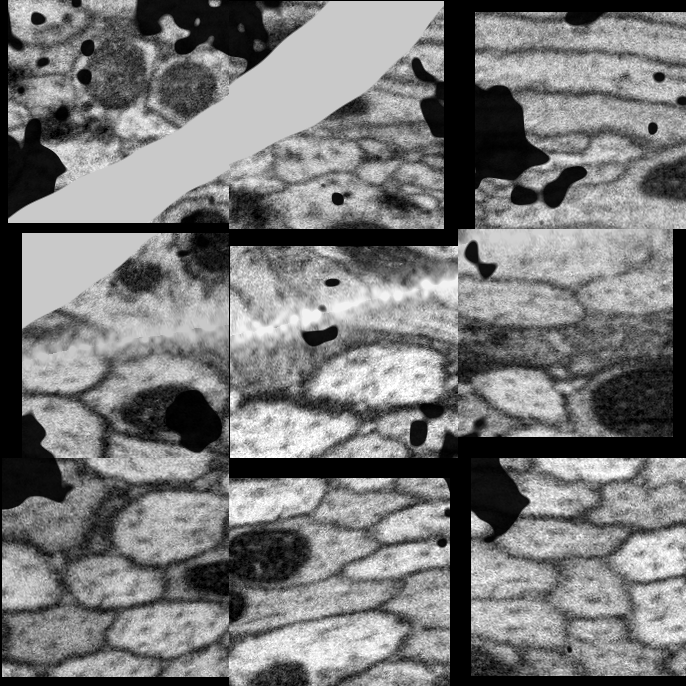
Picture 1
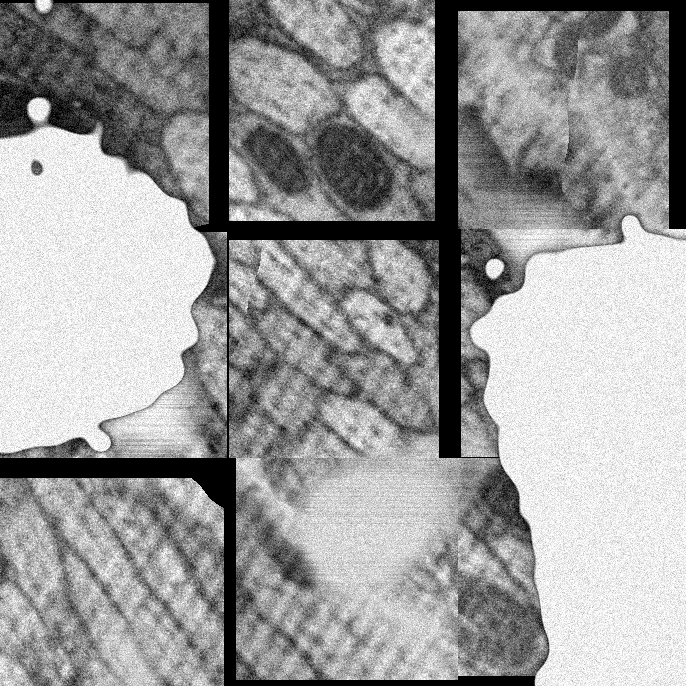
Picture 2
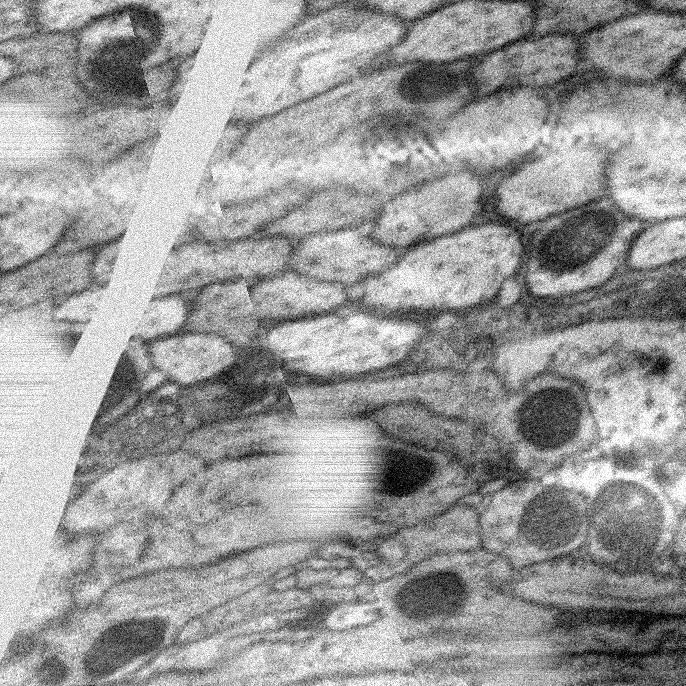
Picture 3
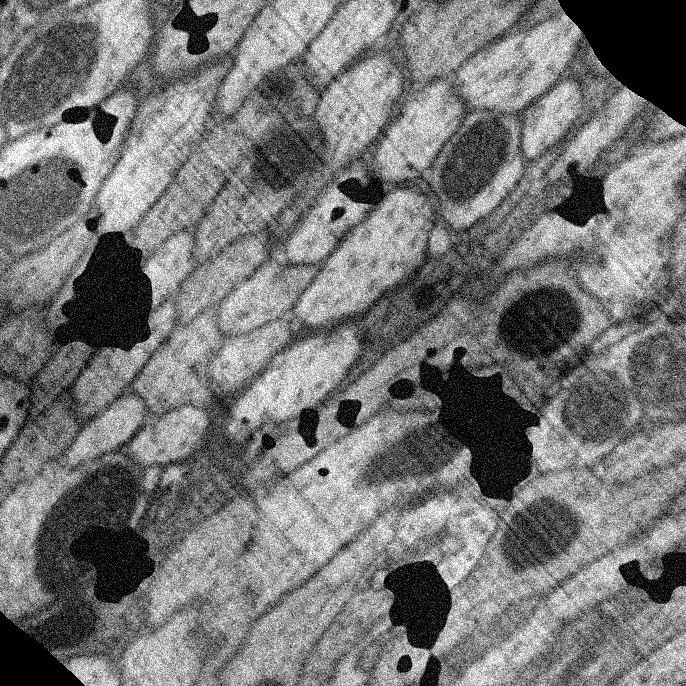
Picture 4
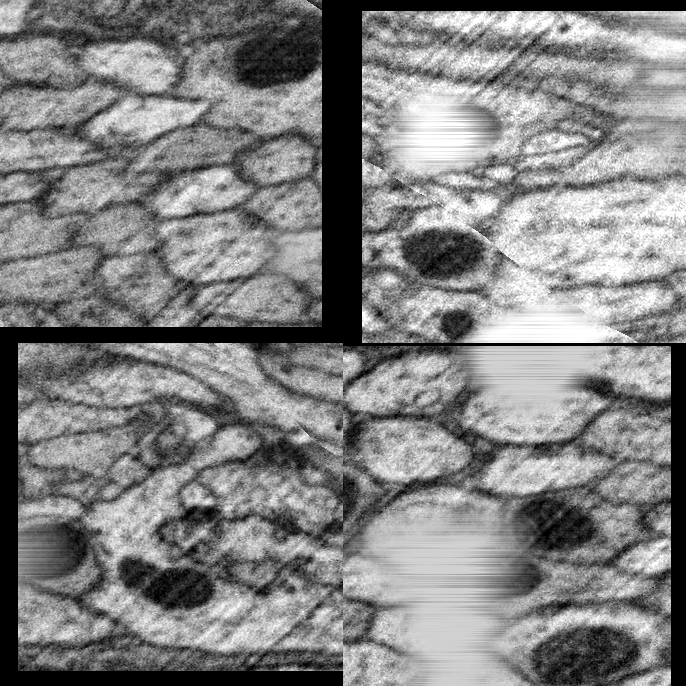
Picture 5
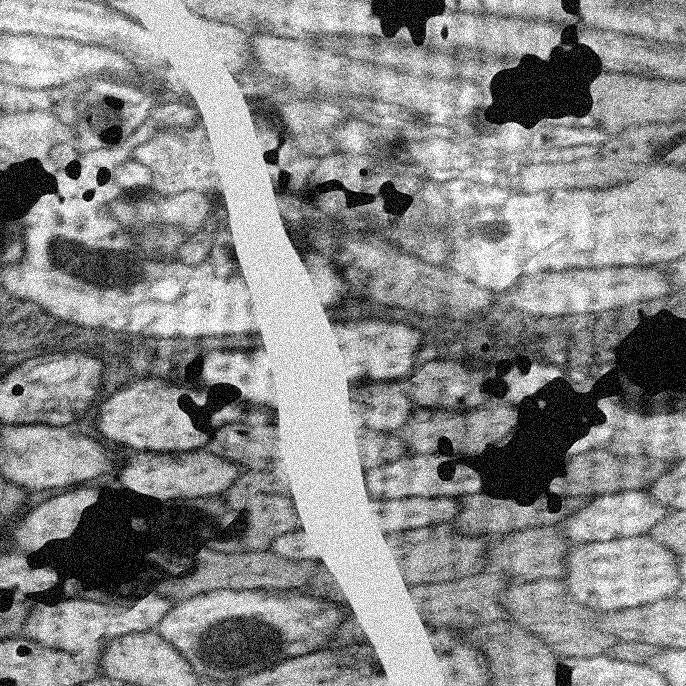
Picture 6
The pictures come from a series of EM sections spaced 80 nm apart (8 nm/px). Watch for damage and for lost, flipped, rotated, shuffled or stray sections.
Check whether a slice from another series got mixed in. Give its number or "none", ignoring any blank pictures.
none

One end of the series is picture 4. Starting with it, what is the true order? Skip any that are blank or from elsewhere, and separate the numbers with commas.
4, 3, 1, 2, 6, 5

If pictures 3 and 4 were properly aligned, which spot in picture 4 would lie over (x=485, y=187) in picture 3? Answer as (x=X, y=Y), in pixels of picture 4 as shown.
(x=373, y=157)

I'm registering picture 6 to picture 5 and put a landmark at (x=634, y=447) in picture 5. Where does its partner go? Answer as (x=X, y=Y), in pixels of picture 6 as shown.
(x=246, y=458)

